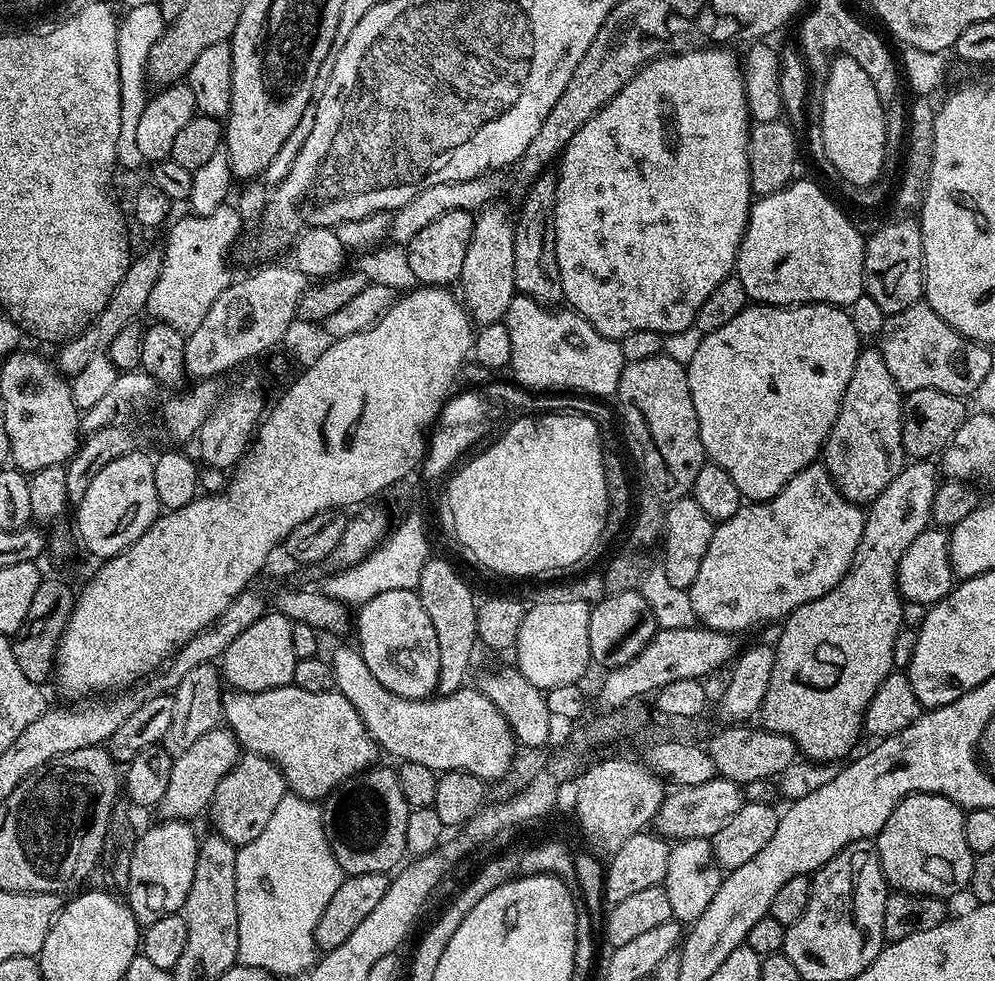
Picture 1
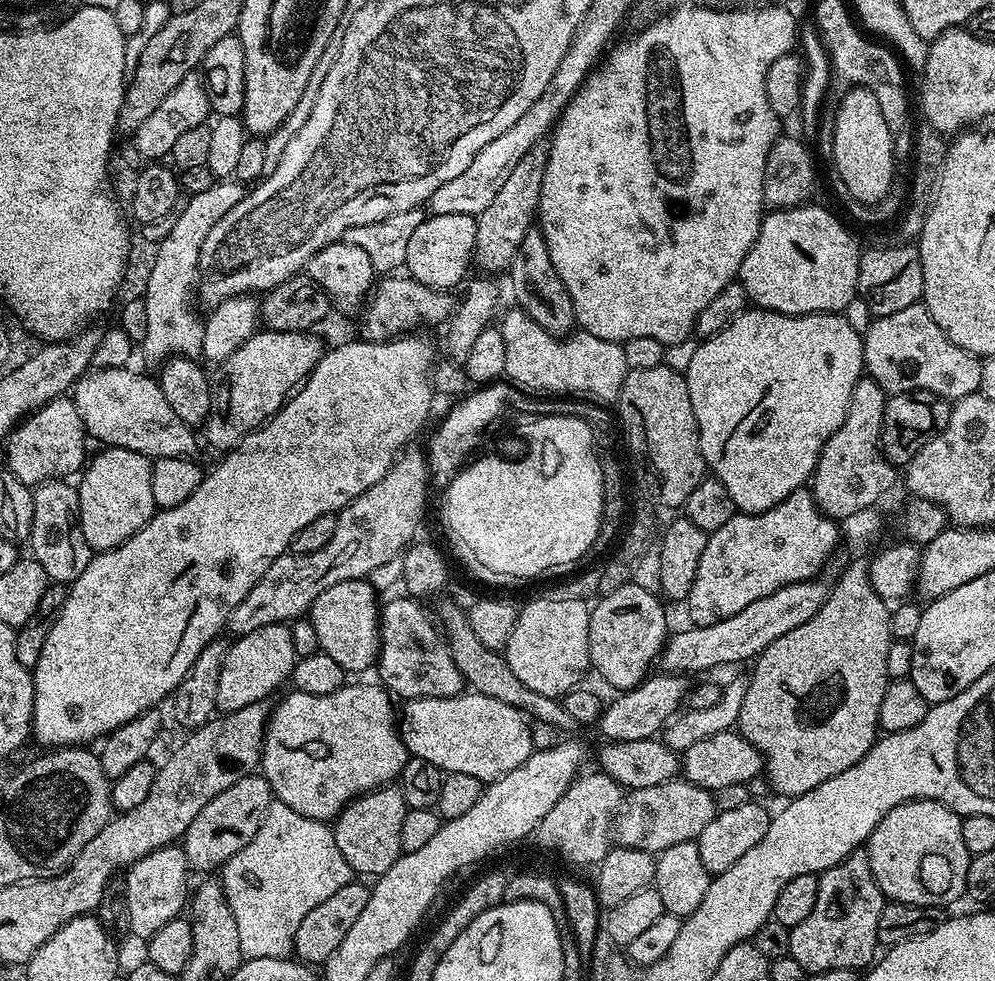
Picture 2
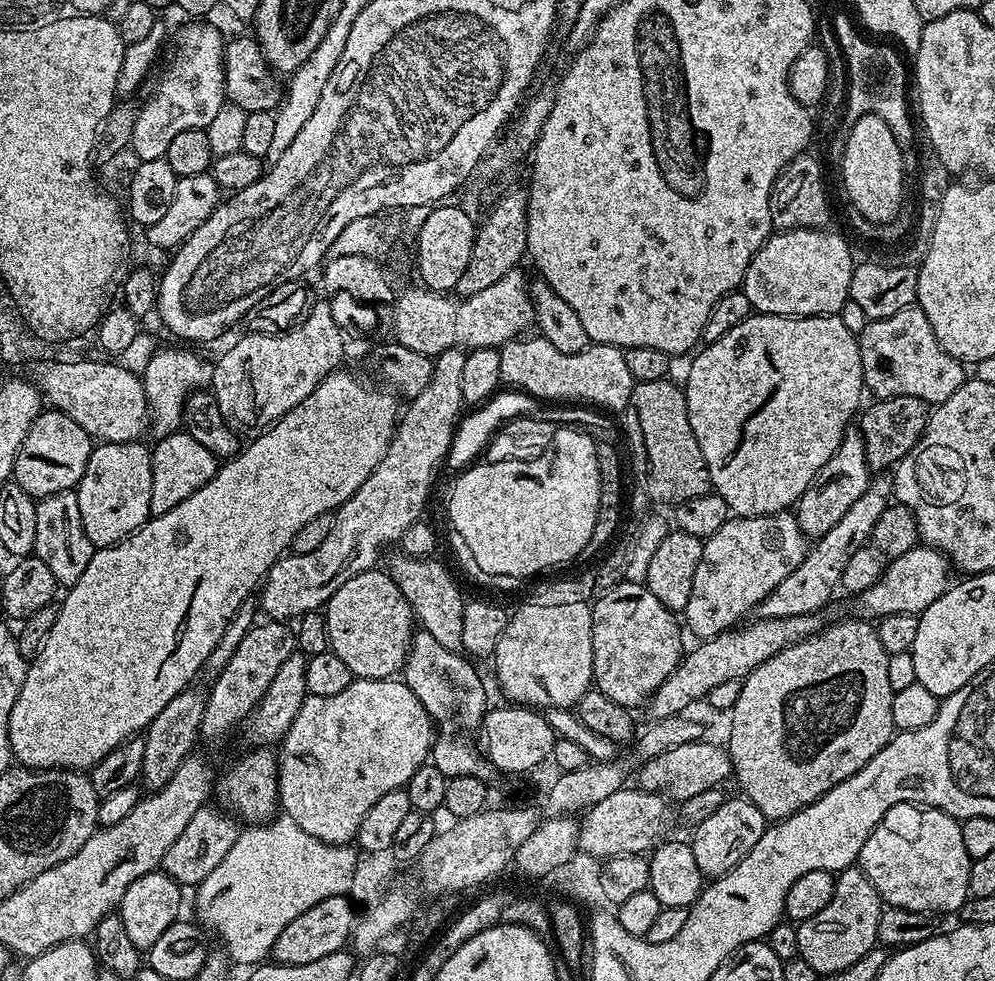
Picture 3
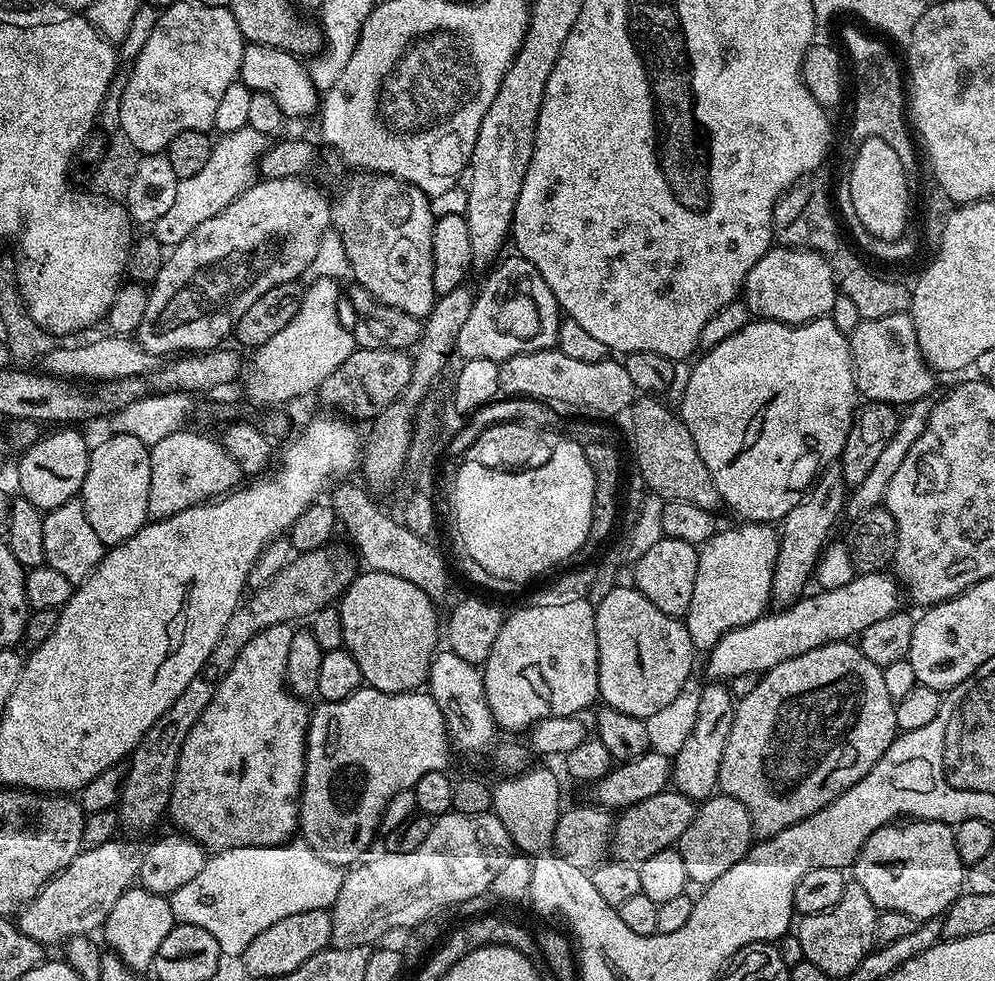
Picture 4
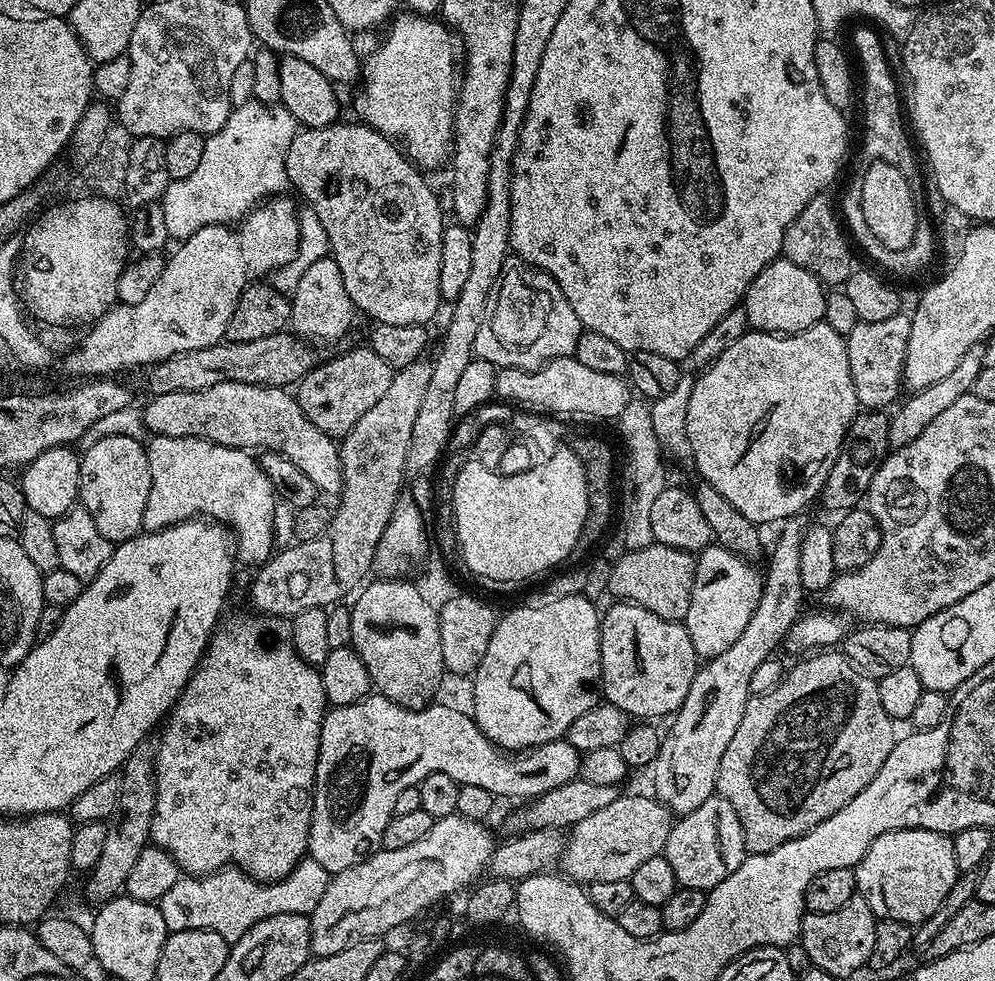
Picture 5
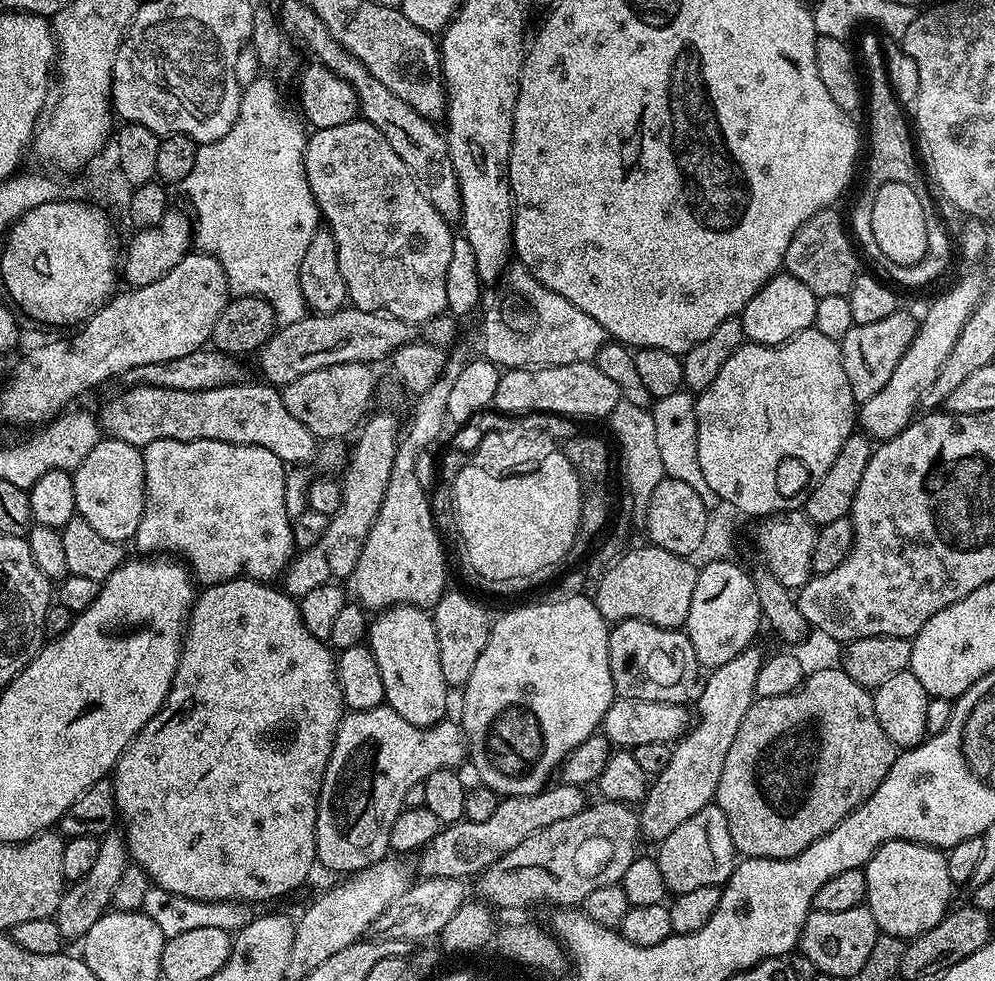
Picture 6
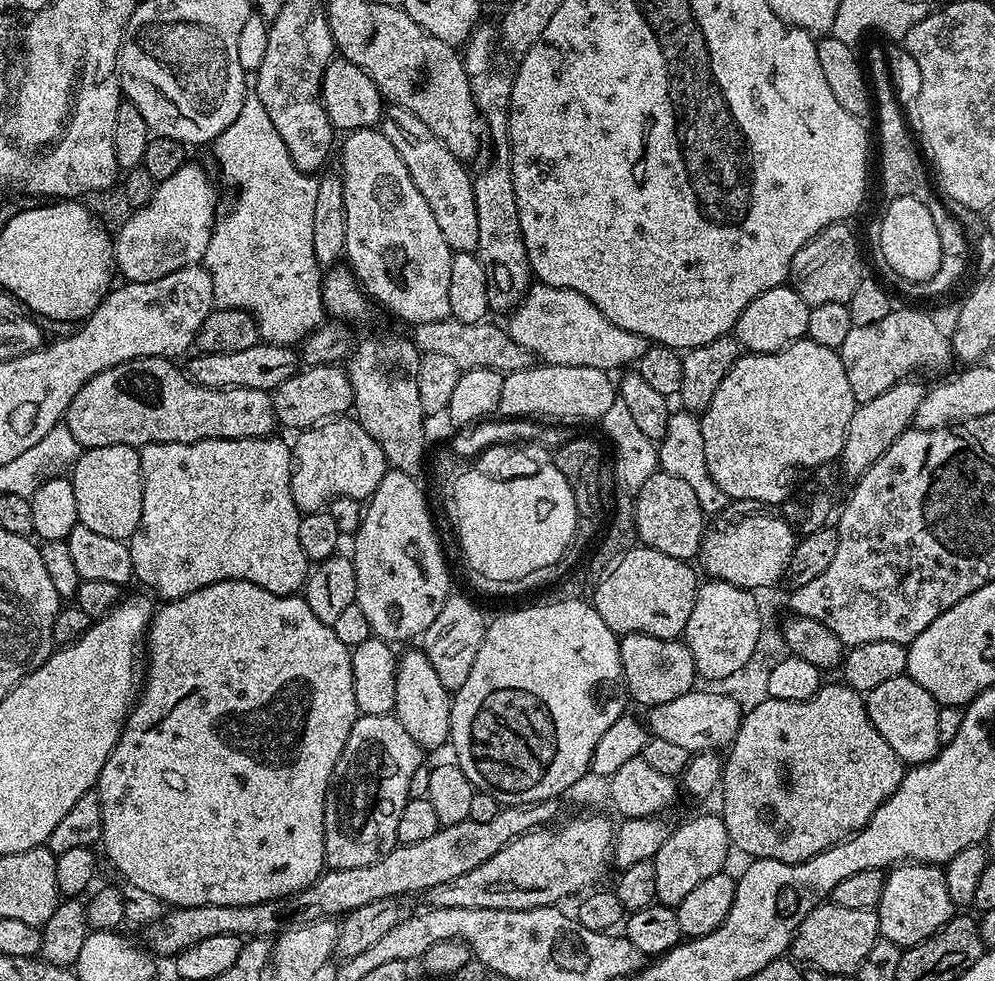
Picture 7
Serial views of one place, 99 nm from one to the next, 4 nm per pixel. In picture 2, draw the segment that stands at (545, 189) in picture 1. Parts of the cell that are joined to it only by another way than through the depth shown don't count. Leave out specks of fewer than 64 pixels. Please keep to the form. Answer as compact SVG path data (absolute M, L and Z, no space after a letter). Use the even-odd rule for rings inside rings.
M533 226L522 238L522 246L518 246L518 254L510 262L506 273L512 279L512 296L517 305L527 312L528 316L542 330L552 336L567 336L577 327L574 306L570 302L570 294L566 294L566 286L554 270L554 262L550 262L550 250L546 250L546 238L540 233L539 227Z

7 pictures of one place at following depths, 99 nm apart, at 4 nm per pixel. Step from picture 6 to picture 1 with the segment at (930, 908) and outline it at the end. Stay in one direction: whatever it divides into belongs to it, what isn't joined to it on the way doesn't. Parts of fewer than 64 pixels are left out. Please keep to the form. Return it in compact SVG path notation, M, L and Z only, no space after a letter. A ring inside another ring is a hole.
M917 792L905 798L886 818L884 828L874 838L878 858L889 885L902 892L913 892L923 896L949 898L967 889L972 883L972 865L974 854L966 846L966 833L962 831L965 809L955 804L950 798L934 792Z

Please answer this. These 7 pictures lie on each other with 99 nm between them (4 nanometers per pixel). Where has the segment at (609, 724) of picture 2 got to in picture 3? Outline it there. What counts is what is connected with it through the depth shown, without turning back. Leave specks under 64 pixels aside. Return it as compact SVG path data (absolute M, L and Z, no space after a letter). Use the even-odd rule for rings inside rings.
M815 614L813 616L774 618L773 620L757 619L756 624L750 625L749 628L741 627L739 630L729 630L721 636L714 637L713 640L697 643L697 648L693 652L691 649L681 659L674 674L670 674L670 678L666 678L666 682L662 682L662 686L658 686L658 690L646 705L646 711L649 712L653 721L681 715L683 708L689 706L690 702L698 702L708 697L710 690L714 690L714 686L720 685L721 682L743 681L744 677L749 676L758 666L762 666L762 662L766 662L766 658L774 658L774 654L778 654L778 650L819 632L822 627L820 618Z

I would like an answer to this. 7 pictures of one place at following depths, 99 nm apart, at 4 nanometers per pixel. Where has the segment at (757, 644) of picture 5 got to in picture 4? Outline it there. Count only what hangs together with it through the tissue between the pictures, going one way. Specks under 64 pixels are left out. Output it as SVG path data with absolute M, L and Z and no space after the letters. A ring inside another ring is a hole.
M829 466L816 477L815 484L804 493L804 497L798 502L798 506L794 506L794 510L790 510L790 514L784 516L778 528L780 533L780 549L778 550L776 565L774 566L770 599L777 609L788 608L790 605L795 604L801 596L805 595L806 588L804 588L804 583L810 580L810 577L815 573L817 563L824 551L824 546L829 543L831 536L828 535L831 534L832 527L835 526L840 512L842 516L845 508L846 485L844 483L844 476L840 473L839 467ZM720 682L705 683L705 688L699 689L700 705L698 706L697 721L685 744L676 753L672 760L671 787L695 802L703 802L717 791L720 783L720 763L722 762L722 750L726 750L726 738L730 734L732 725L732 713L734 711L734 697L727 687Z

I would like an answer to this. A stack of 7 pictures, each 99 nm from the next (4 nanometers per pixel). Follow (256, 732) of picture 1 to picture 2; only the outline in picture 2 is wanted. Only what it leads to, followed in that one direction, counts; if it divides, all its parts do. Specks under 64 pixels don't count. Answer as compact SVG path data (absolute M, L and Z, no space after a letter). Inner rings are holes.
M348 682L343 688L334 690L334 694L302 694L295 690L289 691L289 693L289 696L280 705L278 703L275 705L272 715L268 719L268 729L264 732L264 752L260 755L259 771L267 778L275 799L286 802L286 806L290 806L290 810L298 810L298 814L302 814L306 818L332 822L351 800L363 796L365 792L372 792L375 788L391 785L399 777L410 758L410 753L408 747L404 745L404 737L398 727L398 712L397 709L396 712L392 709L394 700L387 688L376 682L373 684Z

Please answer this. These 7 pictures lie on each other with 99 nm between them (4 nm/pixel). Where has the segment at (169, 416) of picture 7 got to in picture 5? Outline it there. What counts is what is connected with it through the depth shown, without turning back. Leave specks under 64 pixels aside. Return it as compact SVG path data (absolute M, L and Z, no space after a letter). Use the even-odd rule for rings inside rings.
M222 382L218 386L210 386L206 390L193 392L175 392L152 396L149 404L142 408L142 424L149 433L157 436L173 436L186 438L193 436L199 440L209 440L211 444L221 444L227 448L245 450L263 450L264 452L281 452L321 493L339 493L344 479L342 478L342 462L337 441L326 435L302 414L302 406L296 401L295 395L284 388L265 388L262 384L243 384L242 382Z

